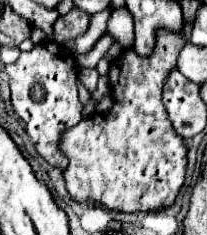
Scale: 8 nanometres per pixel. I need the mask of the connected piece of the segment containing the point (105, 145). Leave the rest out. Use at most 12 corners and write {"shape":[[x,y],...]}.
{"shape":[[183,48],[111,62],[113,108],[67,130],[77,202],[155,212],[175,202],[187,148],[161,102]]}

